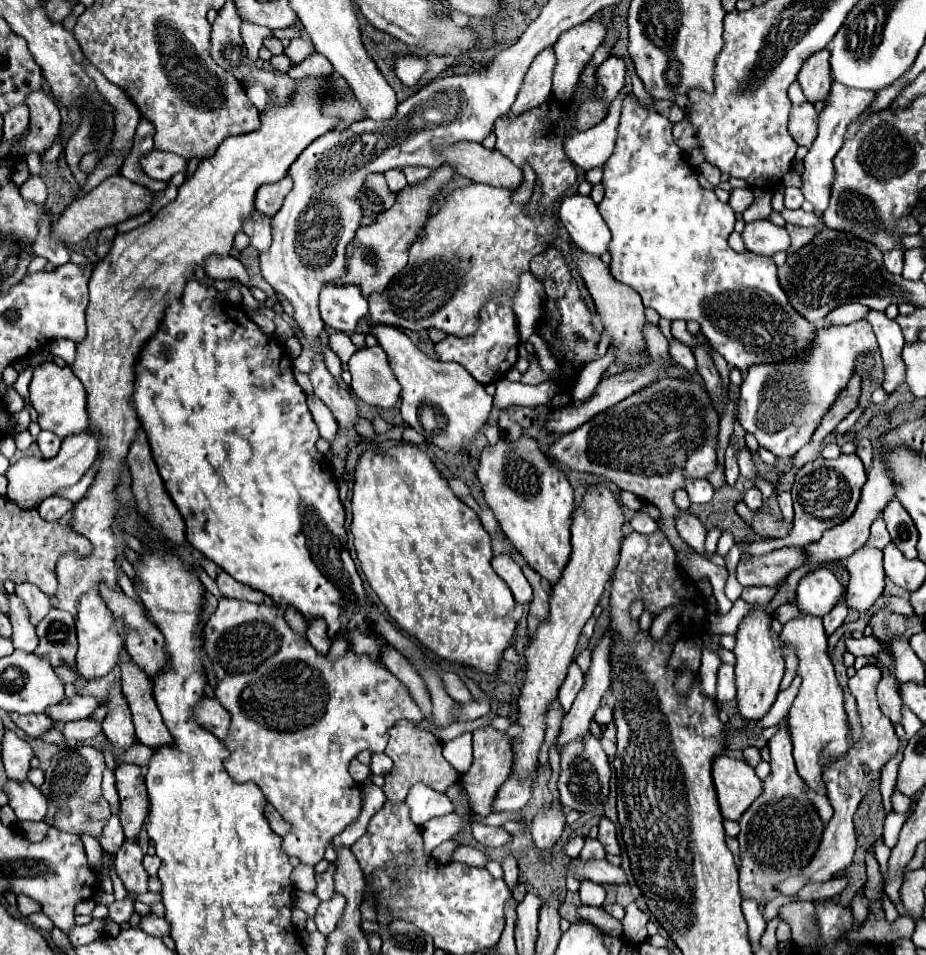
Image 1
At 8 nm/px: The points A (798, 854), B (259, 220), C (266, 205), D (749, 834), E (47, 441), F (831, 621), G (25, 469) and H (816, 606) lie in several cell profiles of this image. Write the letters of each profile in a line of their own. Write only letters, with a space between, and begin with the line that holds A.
A D
B
C
E
F
G
H

